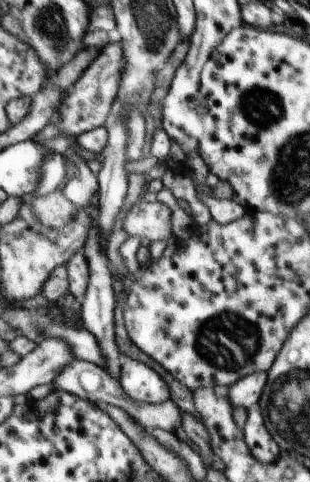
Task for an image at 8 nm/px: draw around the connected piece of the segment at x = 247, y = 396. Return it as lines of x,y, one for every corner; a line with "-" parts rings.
257,372
242,377
229,387
231,405
246,410
256,408
267,386
267,373

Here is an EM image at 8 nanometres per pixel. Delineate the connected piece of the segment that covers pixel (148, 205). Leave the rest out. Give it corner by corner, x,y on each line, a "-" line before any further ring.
160,201
138,202
127,212
123,227
129,236
148,238
152,243
169,242
172,240
170,216
170,208

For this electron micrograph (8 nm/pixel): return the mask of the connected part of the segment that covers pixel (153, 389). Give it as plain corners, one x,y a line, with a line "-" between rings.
123,357
118,379
126,394
138,402
160,404
171,398
167,382
142,361

